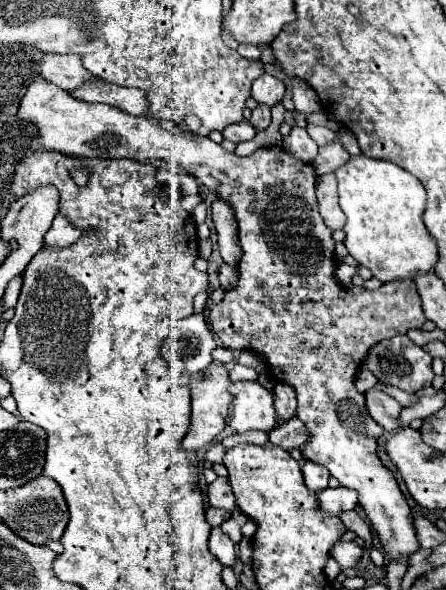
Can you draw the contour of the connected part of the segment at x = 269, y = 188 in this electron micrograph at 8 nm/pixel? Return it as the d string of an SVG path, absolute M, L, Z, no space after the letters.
M37 76L31 86L27 88L27 94L23 96L21 100L21 106L19 106L19 112L17 112L17 118L33 124L37 128L37 138L39 138L39 144L45 148L45 150L55 150L55 152L63 152L63 154L69 154L69 156L75 156L75 158L129 158L129 160L151 160L151 158L165 158L169 164L179 164L187 174L193 174L207 190L215 192L221 200L225 200L227 204L231 204L231 208L235 210L235 218L239 222L239 240L241 240L241 246L243 246L243 258L239 262L239 282L233 290L227 290L223 300L219 304L215 304L209 312L209 322L211 322L211 328L213 332L219 336L219 340L223 342L225 348L229 350L249 350L249 352L257 352L261 356L267 358L269 362L269 372L271 376L277 380L277 382L285 382L289 386L295 388L297 392L297 418L305 424L307 428L307 442L305 446L301 448L303 456L315 464L321 464L325 466L333 478L337 478L345 488L353 488L359 492L359 504L361 508L367 512L367 518L369 522L373 524L373 528L377 530L385 550L389 552L389 558L397 558L397 556L411 556L419 546L417 546L417 538L415 538L415 530L413 530L413 524L411 524L411 508L405 500L405 496L401 494L399 490L399 484L395 482L393 474L381 464L381 460L377 458L377 438L383 434L383 428L369 416L367 408L365 408L365 396L355 388L355 374L359 370L359 366L363 364L365 356L369 354L369 350L379 344L383 338L393 338L395 334L407 334L407 330L411 328L421 328L423 322L427 320L423 310L421 310L421 298L417 294L417 288L415 288L415 282L413 280L391 280L391 282L385 282L379 290L365 290L365 294L351 294L347 288L343 288L337 278L335 278L335 266L337 266L337 260L335 260L335 242L331 238L331 230L325 226L321 214L319 214L319 204L317 204L317 198L315 198L315 186L317 186L317 172L315 168L309 164L309 162L303 162L303 160L297 160L293 158L289 152L285 152L283 148L279 146L271 146L271 148L259 148L255 150L251 156L237 156L233 152L227 152L221 144L215 144L211 142L207 136L201 136L201 134L193 134L193 132L187 132L185 128L169 122L169 120L155 120L155 118L147 118L147 116L131 116L129 112L123 112L115 106L109 106L109 104L93 104L93 102L83 102L83 100L77 100L73 98L71 94L67 94L65 90L61 90L59 86L55 86L53 82L47 82L45 78Z

